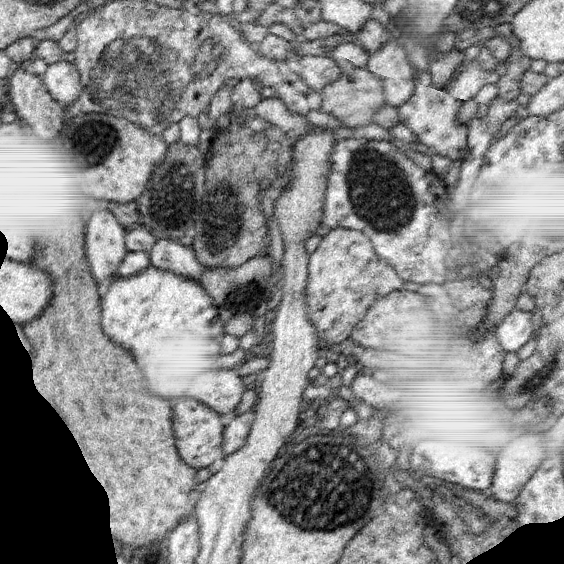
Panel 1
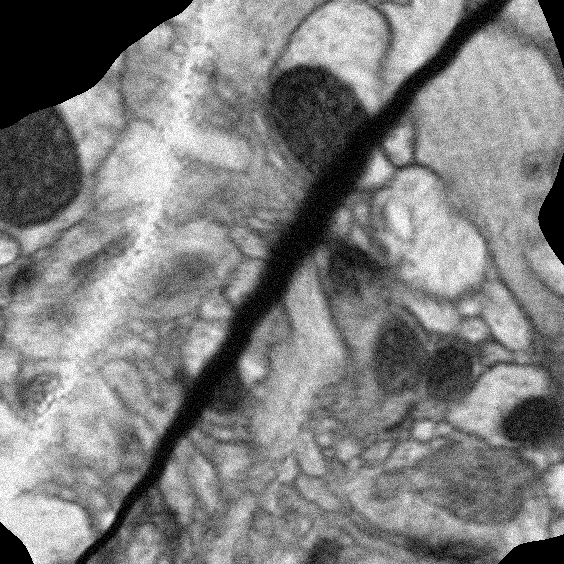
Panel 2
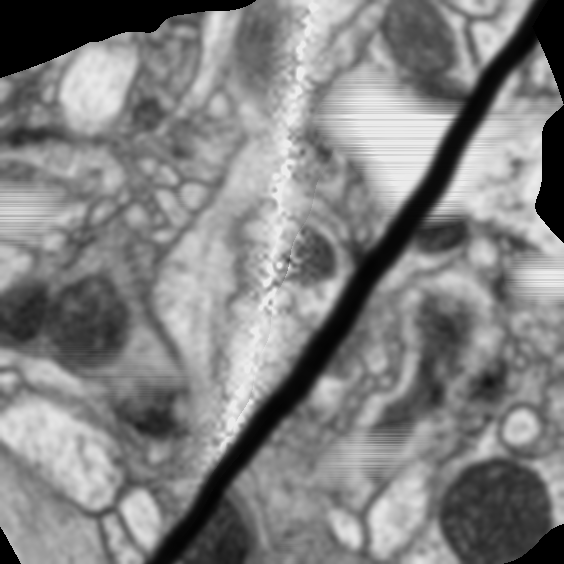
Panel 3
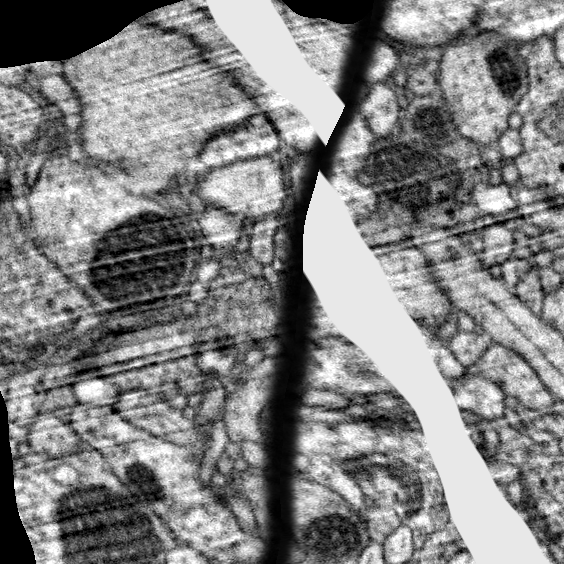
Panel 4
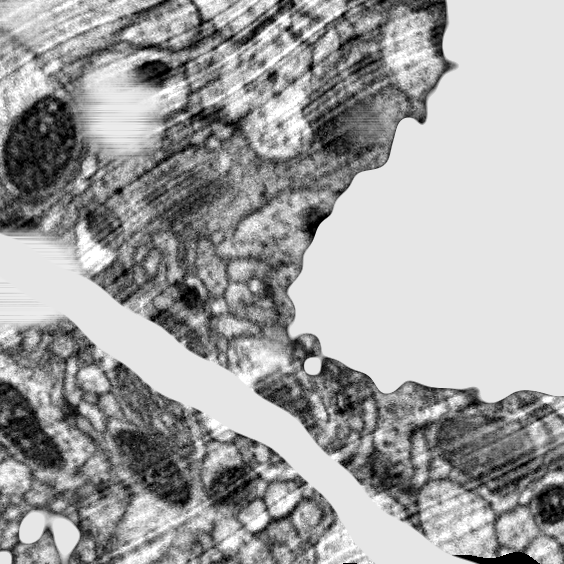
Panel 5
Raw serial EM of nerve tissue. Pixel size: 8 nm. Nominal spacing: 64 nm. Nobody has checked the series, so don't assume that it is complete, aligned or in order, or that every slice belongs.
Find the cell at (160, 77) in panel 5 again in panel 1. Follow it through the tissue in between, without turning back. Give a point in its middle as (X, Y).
(222, 391)

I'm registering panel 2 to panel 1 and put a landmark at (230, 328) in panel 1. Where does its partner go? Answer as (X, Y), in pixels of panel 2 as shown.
(364, 236)

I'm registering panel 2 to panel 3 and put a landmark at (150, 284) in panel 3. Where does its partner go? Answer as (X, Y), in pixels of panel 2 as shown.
(345, 381)

